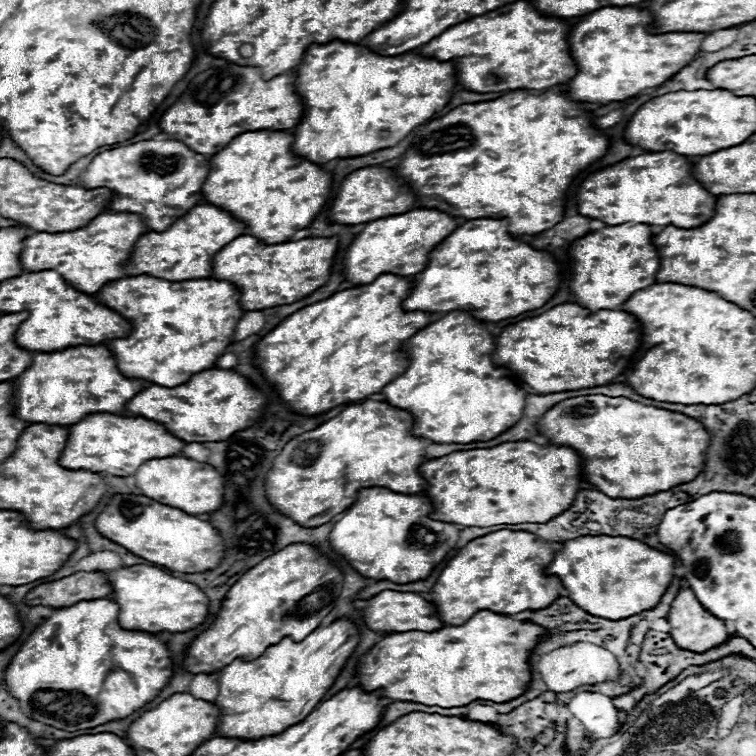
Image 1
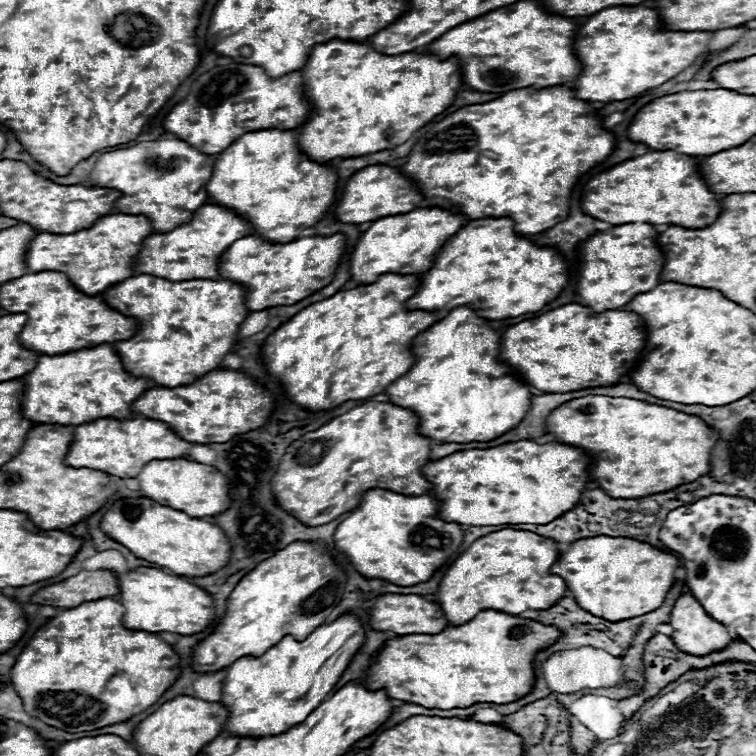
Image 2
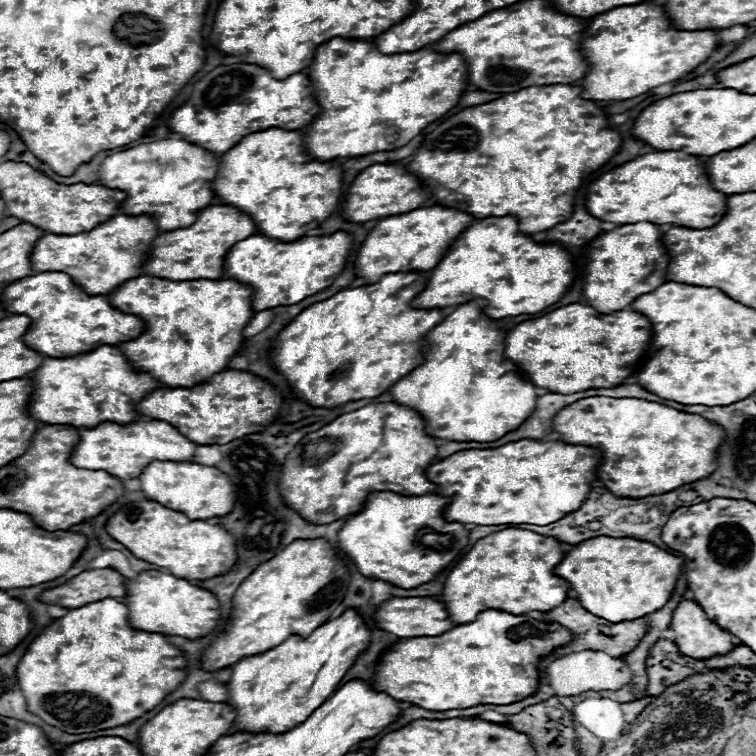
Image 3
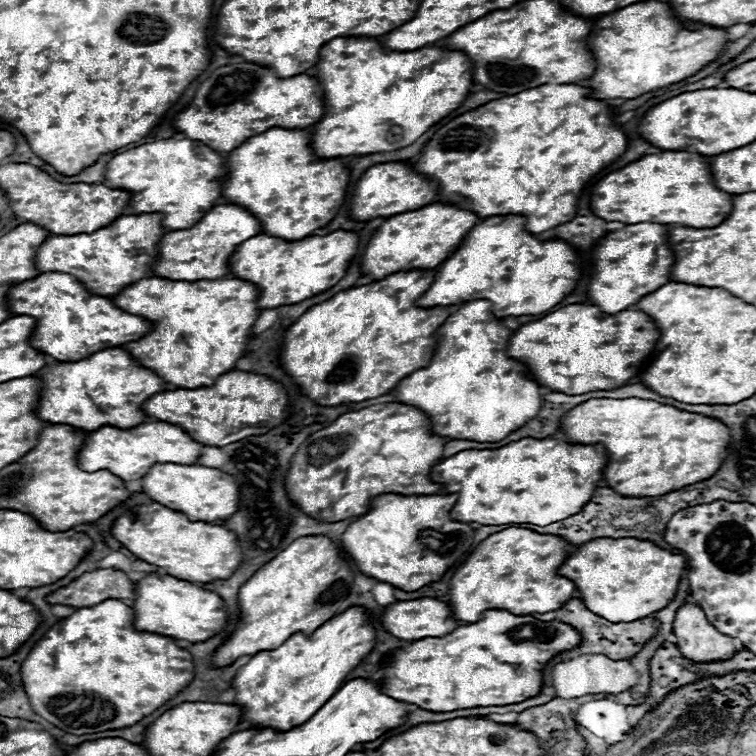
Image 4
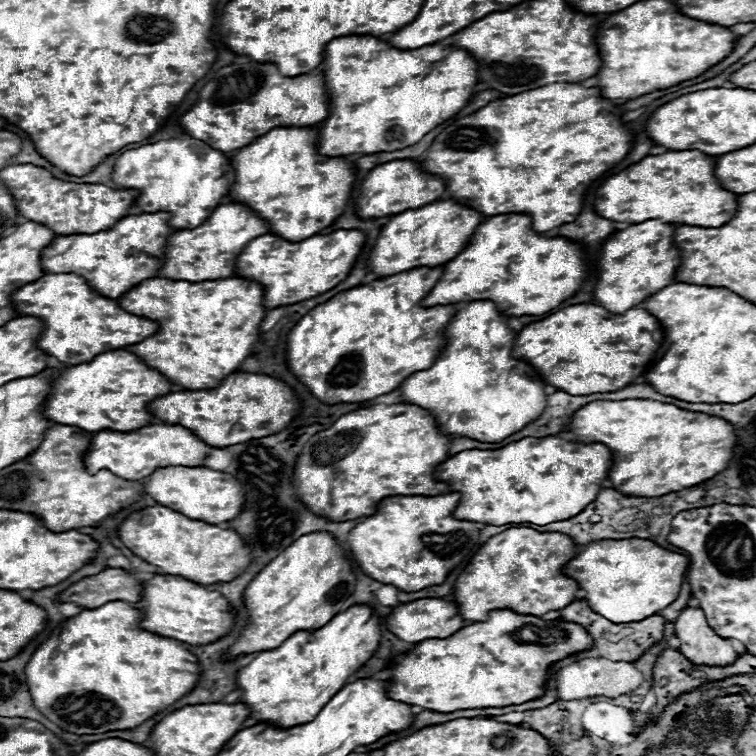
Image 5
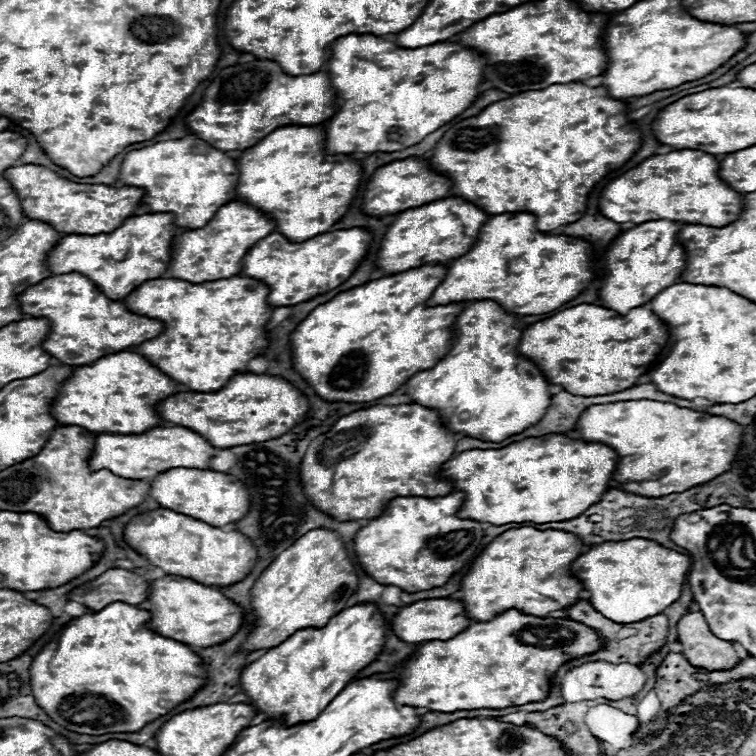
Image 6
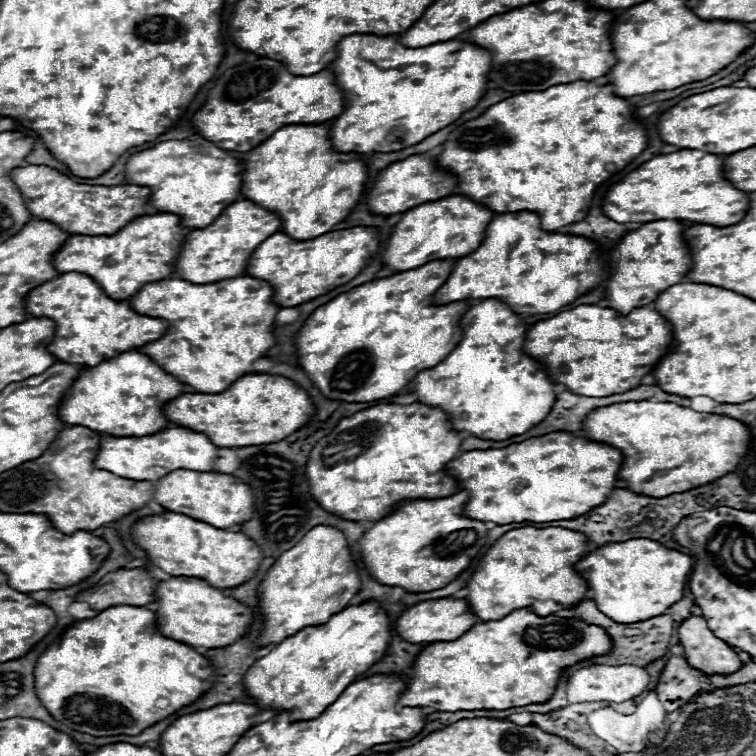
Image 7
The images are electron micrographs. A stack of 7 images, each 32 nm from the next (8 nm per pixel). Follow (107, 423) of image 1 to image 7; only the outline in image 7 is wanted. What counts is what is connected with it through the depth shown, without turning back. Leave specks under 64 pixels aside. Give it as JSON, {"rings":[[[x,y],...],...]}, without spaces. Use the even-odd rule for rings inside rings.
{"rings":[[[168,428],[164,432],[156,432],[152,436],[130,436],[116,438],[106,436],[100,444],[100,454],[96,458],[96,466],[112,472],[114,476],[128,480],[158,480],[162,474],[170,474],[170,470],[216,470],[218,446],[210,442],[206,434],[194,432],[190,428]]]}

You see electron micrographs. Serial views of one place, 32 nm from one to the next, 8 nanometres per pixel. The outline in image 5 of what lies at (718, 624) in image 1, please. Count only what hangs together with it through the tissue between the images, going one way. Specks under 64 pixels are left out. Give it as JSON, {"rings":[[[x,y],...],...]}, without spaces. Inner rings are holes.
{"rings":[[[686,608],[678,616],[674,628],[680,640],[680,652],[696,666],[728,666],[746,652],[736,640],[716,636],[700,608]]]}

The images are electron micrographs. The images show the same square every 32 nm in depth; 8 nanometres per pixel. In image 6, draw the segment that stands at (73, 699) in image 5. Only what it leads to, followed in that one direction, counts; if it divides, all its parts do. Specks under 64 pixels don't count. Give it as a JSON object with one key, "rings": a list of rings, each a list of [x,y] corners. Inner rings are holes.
{"rings":[[[114,602],[90,616],[70,620],[58,638],[48,642],[32,662],[30,678],[36,702],[54,722],[62,724],[64,728],[78,734],[102,736],[116,732],[138,732],[148,722],[166,716],[182,702],[190,700],[206,684],[208,674],[204,670],[202,658],[186,644],[164,638],[158,632],[146,628],[148,622],[148,610],[122,602]]]}

